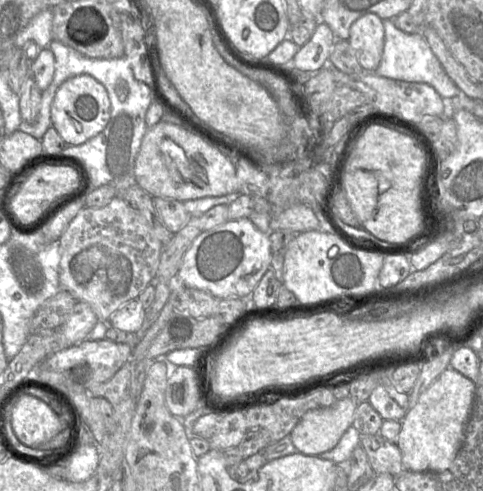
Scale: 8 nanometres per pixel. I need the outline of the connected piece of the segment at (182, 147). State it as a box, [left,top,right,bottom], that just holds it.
[135,121,238,202]

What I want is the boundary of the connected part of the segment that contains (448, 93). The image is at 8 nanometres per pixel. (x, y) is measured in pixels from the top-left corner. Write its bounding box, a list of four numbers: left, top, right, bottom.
[375,19,463,99]

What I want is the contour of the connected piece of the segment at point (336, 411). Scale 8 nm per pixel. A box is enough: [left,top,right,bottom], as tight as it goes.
[290,396,356,456]

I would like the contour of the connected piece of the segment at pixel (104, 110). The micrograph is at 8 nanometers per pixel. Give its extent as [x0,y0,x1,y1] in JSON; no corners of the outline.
[50,74,110,145]

